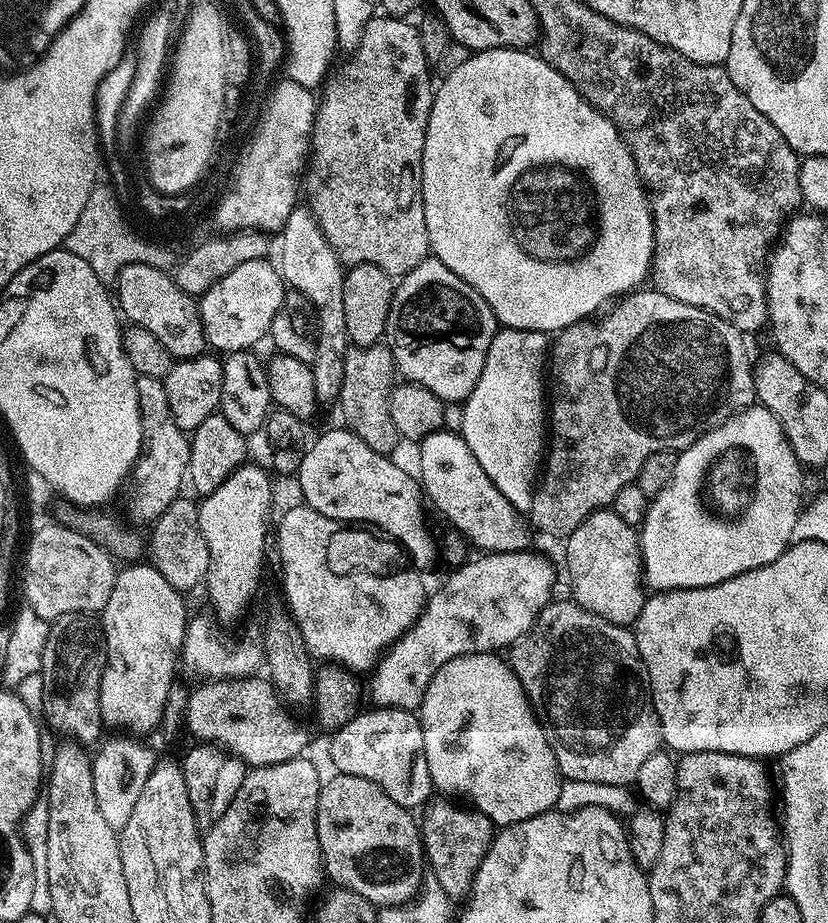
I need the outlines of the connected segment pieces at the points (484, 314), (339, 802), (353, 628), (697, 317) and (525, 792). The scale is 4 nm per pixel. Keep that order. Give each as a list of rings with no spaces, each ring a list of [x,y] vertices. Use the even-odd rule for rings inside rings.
[[[423,260],[414,270],[410,270],[395,285],[390,302],[390,314],[386,318],[384,340],[396,363],[396,371],[405,381],[430,390],[445,402],[463,402],[478,386],[490,342],[498,331],[498,321],[490,310],[486,298],[474,290],[454,270],[450,270],[441,260]]]
[[[332,774],[332,777],[325,779],[320,786],[318,794],[318,810],[316,811],[316,829],[318,830],[318,846],[320,847],[320,858],[322,861],[323,871],[333,881],[333,885],[341,888],[348,888],[354,894],[362,894],[362,898],[366,898],[371,904],[377,906],[399,906],[409,903],[421,891],[420,883],[423,882],[424,876],[426,880],[426,857],[424,855],[424,846],[420,829],[417,821],[412,821],[413,813],[407,808],[398,806],[398,802],[394,802],[394,798],[390,798],[390,794],[386,794],[386,790],[382,790],[378,786],[374,786],[374,782],[366,782],[366,778],[358,778],[357,776],[341,776]]]
[[[307,506],[299,507],[286,509],[280,520],[280,529],[277,532],[275,529],[274,532],[274,540],[276,536],[277,542],[280,543],[280,560],[284,563],[282,592],[296,592],[296,596],[286,601],[287,607],[292,608],[291,613],[300,627],[300,633],[317,657],[329,656],[332,659],[329,661],[339,662],[353,673],[367,673],[375,669],[382,653],[391,648],[424,611],[425,581],[422,576],[399,576],[393,577],[393,580],[336,580],[335,576],[328,576],[324,584],[316,584],[316,588],[304,588],[304,580],[300,580],[300,576],[304,576],[304,568],[316,568],[312,576],[320,576],[320,540],[316,540],[316,536],[323,536],[326,517]]]
[[[636,290],[631,294],[625,295],[623,299],[615,305],[616,309],[613,310],[609,316],[601,315],[599,318],[589,318],[586,320],[579,320],[576,324],[571,324],[568,328],[563,328],[561,332],[555,333],[554,339],[550,344],[550,439],[546,444],[546,459],[542,464],[542,475],[539,477],[538,483],[535,485],[532,494],[532,506],[530,509],[530,524],[537,533],[545,532],[548,536],[560,536],[559,538],[567,538],[574,530],[578,530],[578,526],[584,521],[587,516],[592,512],[599,512],[607,509],[613,502],[614,498],[618,494],[618,490],[622,490],[622,486],[633,483],[636,476],[642,470],[642,462],[646,462],[646,458],[650,458],[650,454],[658,454],[659,452],[674,452],[679,453],[681,450],[689,448],[696,439],[703,436],[712,428],[716,428],[724,420],[728,420],[735,412],[742,412],[746,408],[751,408],[757,403],[756,387],[754,386],[754,378],[752,373],[754,371],[753,365],[748,364],[748,352],[744,349],[745,337],[741,334],[736,327],[730,322],[726,322],[722,318],[718,318],[713,312],[707,312],[702,310],[698,306],[690,306],[686,302],[678,302],[674,298],[670,298],[666,294],[655,290],[649,290],[649,292],[640,292],[644,290]]]
[[[475,652],[465,656],[456,656],[450,662],[446,662],[433,674],[432,681],[428,683],[428,689],[418,709],[418,715],[422,726],[424,749],[426,750],[426,766],[430,770],[433,789],[445,797],[459,798],[461,801],[467,802],[475,811],[491,818],[493,825],[507,826],[522,822],[526,818],[534,818],[543,812],[553,811],[562,800],[562,777],[558,762],[554,758],[554,750],[550,746],[542,726],[536,721],[536,716],[532,713],[532,703],[528,700],[528,695],[525,694],[524,688],[512,672],[509,661],[507,659],[499,660],[498,657],[499,655],[491,652]]]

